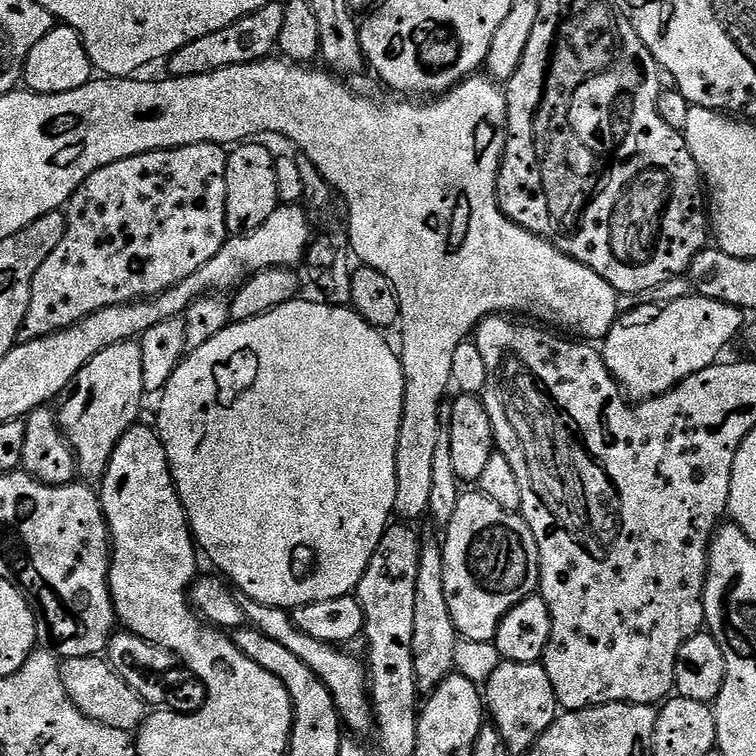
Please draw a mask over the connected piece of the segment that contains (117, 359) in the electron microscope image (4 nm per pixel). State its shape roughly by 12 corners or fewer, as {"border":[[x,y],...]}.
{"border":[[136,340],[94,354],[59,401],[79,475],[103,477],[146,393]]}

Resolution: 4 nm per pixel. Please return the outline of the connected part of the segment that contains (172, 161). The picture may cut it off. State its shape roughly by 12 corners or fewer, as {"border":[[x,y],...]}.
{"border":[[228,152],[102,166],[21,341],[165,292],[222,250]]}

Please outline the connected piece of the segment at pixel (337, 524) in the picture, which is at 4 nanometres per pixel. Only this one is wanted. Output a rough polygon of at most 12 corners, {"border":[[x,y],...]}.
{"border":[[297,298],[188,352],[154,427],[254,602],[355,593],[404,367]]}

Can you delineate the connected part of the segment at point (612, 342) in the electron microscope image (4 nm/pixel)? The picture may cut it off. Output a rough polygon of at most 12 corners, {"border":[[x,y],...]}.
{"border":[[699,294],[621,311],[612,376],[650,400],[717,363],[741,309]]}

